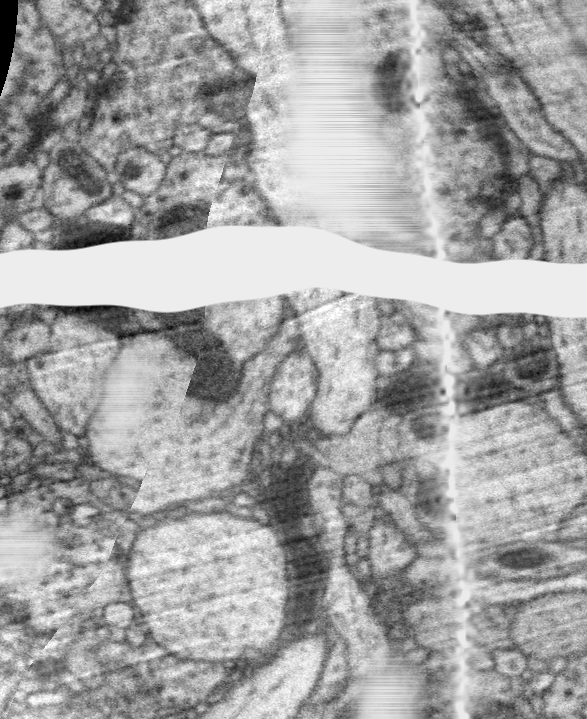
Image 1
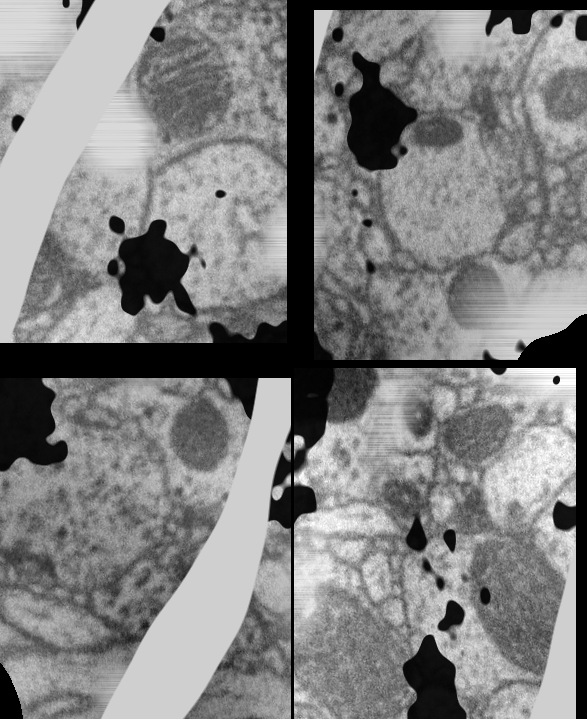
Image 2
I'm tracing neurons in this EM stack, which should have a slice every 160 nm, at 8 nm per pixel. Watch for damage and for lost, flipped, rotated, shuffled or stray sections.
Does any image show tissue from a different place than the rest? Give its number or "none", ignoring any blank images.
none

